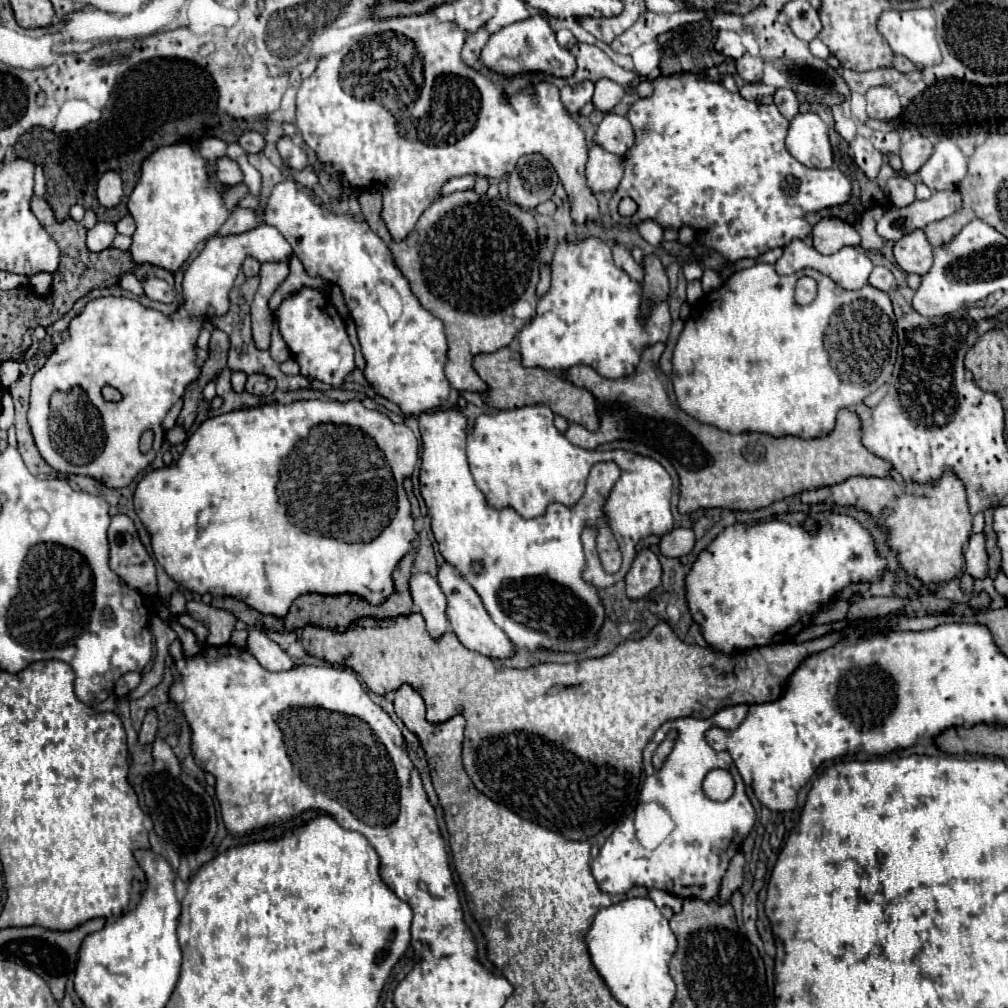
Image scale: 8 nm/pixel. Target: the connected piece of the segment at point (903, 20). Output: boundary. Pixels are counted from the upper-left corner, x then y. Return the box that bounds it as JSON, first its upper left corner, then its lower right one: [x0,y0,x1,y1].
[878,9,940,67]

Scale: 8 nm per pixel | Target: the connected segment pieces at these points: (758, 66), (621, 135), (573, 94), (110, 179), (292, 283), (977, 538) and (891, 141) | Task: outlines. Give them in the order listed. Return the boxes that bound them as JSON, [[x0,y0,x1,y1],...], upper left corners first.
[[736,53,764,83],[594,113,634,157],[560,81,594,115],[98,171,122,207],[270,255,324,311],[964,533,988,579],[876,129,901,154]]

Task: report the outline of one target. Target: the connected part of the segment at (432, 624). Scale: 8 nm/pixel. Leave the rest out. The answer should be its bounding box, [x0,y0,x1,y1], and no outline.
[410,573,448,637]

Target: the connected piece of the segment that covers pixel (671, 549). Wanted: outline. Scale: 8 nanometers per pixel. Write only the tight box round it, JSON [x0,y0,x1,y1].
[660,529,696,557]

